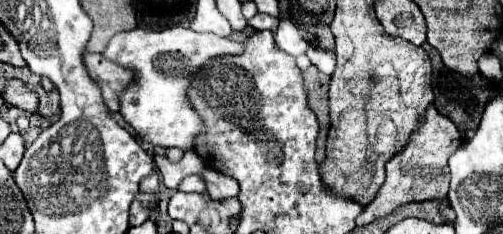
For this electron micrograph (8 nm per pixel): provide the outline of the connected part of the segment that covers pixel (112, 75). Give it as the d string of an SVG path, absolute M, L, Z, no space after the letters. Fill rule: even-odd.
M84 52L84 66L88 70L88 76L100 86L102 100L110 110L118 110L118 94L124 90L124 86L130 82L132 74L128 70L122 70L122 66L116 66L102 58L100 54Z

